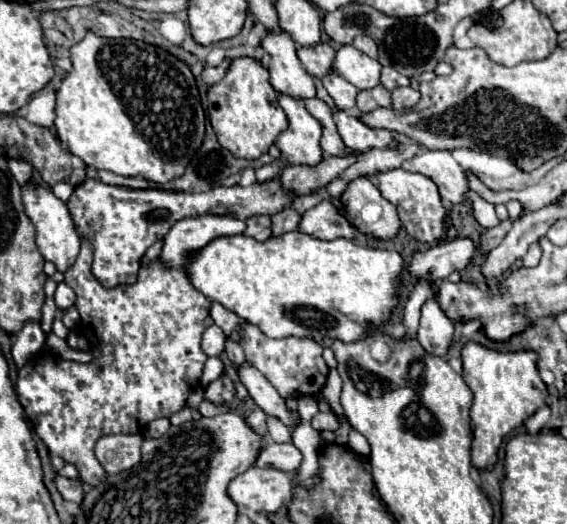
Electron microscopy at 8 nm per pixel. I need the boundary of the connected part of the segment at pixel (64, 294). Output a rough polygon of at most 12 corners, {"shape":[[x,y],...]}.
{"shape":[[65,283],[57,285],[53,299],[57,307],[67,309],[73,303],[73,289]]}

